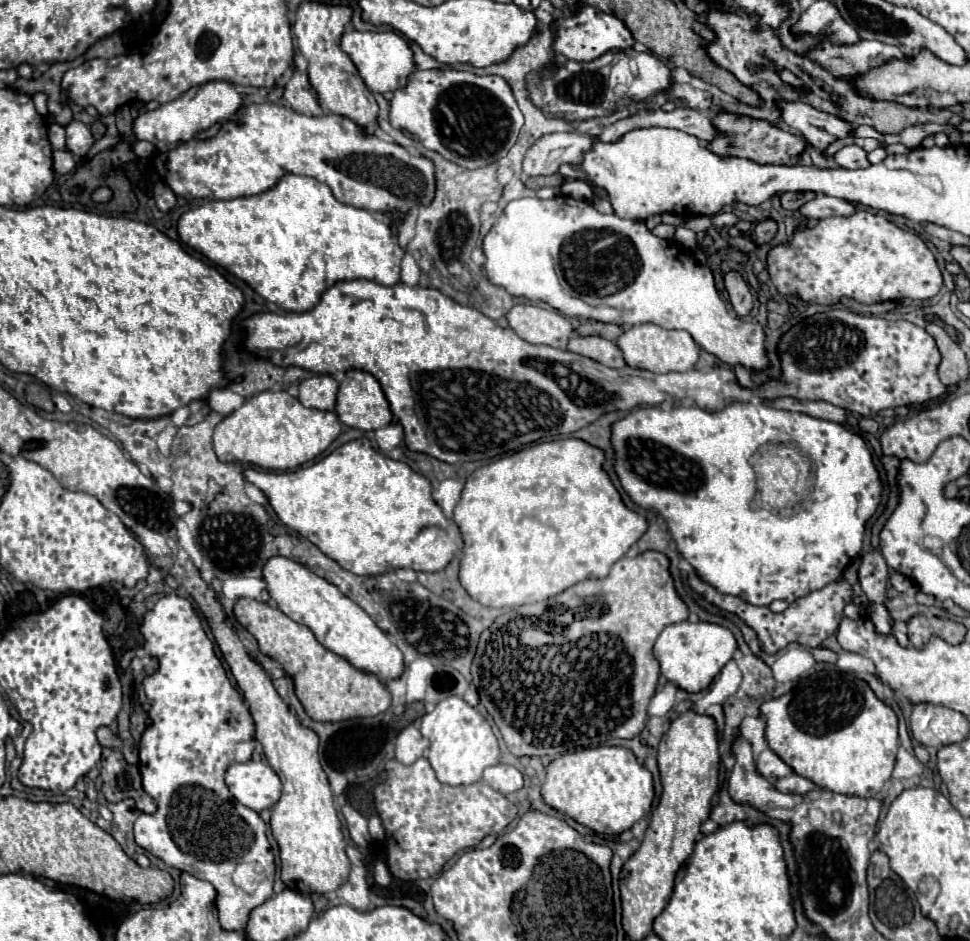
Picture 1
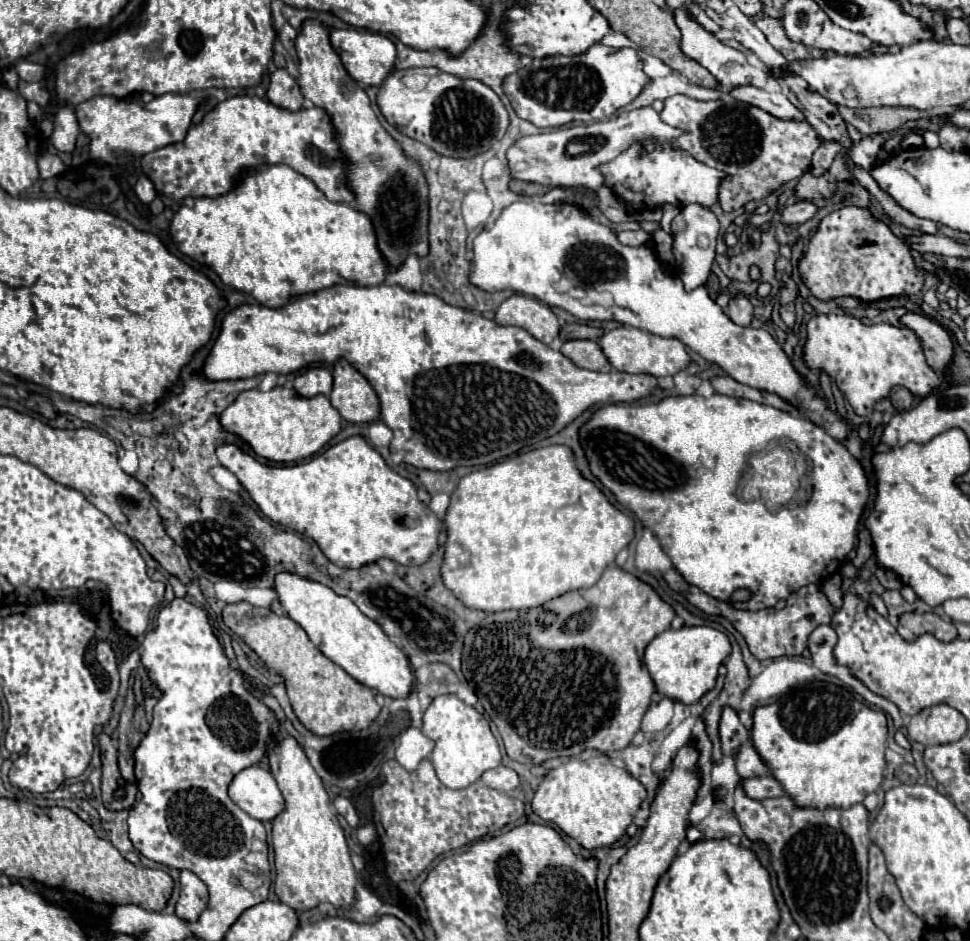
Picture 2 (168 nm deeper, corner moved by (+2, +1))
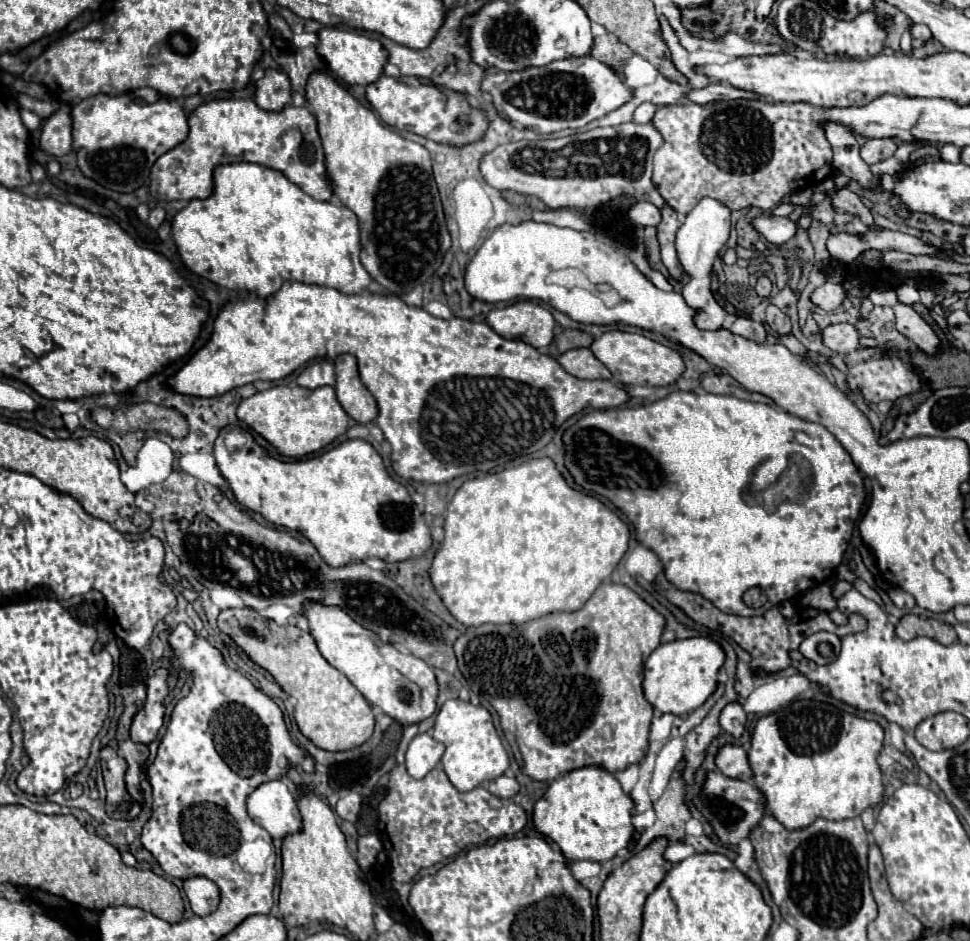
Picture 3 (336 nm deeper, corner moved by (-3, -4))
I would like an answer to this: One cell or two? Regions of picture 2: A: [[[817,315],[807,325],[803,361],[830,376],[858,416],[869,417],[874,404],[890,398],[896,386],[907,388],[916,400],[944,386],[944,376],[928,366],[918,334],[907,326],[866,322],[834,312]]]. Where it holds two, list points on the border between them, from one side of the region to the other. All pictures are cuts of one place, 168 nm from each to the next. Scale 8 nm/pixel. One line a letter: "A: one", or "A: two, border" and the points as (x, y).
A: one

